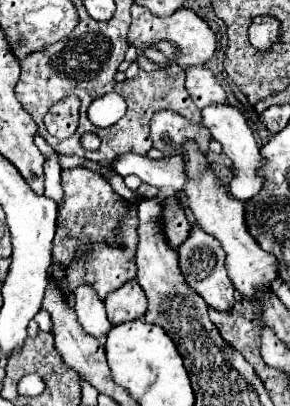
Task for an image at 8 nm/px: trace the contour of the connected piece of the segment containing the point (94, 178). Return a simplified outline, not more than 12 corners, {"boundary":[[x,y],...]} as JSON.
{"boundary":[[62,170],[54,262],[114,242],[126,202],[100,174]]}

